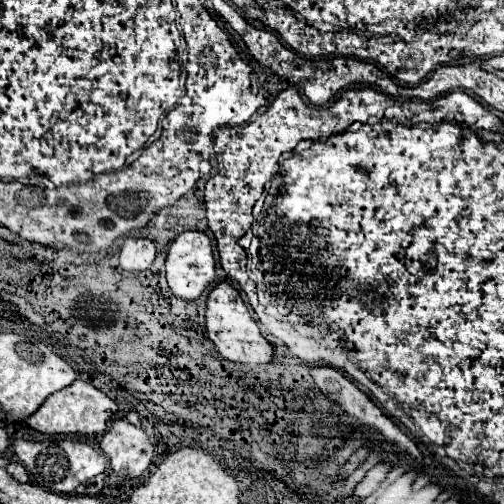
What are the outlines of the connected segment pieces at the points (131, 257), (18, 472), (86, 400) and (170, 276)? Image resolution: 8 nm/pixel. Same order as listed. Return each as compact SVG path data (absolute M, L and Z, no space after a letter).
M126 237L120 249L120 267L124 271L144 271L154 263L156 257L156 247L150 239L134 239Z
M10 463L8 467L6 467L6 471L18 481L18 483L28 483L28 473L26 473L26 469L20 465L20 463Z
M76 379L72 385L68 385L68 389L62 389L58 393L54 393L54 397L48 397L46 405L42 405L42 409L38 409L38 413L30 415L22 423L38 433L50 433L50 435L54 435L54 433L60 433L60 435L72 435L72 433L96 435L96 433L104 431L108 419L116 411L118 411L118 407L112 399L108 399L102 391L92 387L92 383Z
M184 231L180 233L174 243L168 249L166 255L166 279L172 293L180 299L192 301L202 295L202 291L214 281L216 265L214 265L214 253L210 239L202 231Z

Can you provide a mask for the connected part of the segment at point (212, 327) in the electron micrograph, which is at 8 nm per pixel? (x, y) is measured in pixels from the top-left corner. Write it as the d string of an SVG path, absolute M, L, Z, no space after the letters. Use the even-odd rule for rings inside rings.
M218 283L206 299L206 335L216 345L218 353L228 361L248 367L260 367L272 361L274 347L260 335L260 329L248 313L248 307L244 305L240 293L230 283Z

